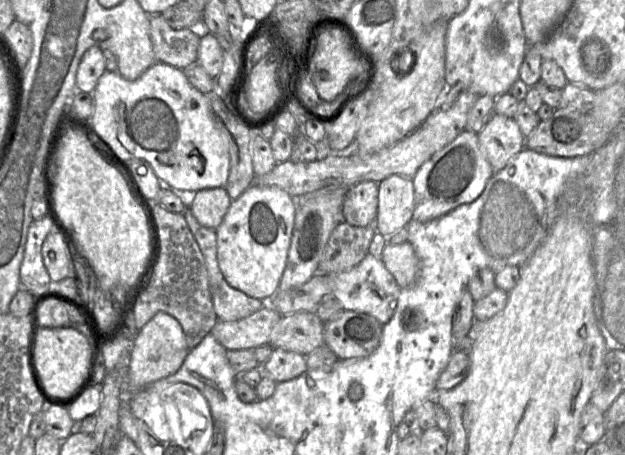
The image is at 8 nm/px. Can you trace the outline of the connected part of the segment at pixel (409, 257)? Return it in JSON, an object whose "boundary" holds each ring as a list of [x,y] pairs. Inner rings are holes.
{"boundary":[[[408,241],[398,245],[386,244],[381,260],[401,289],[411,287],[416,282],[419,261]]]}

